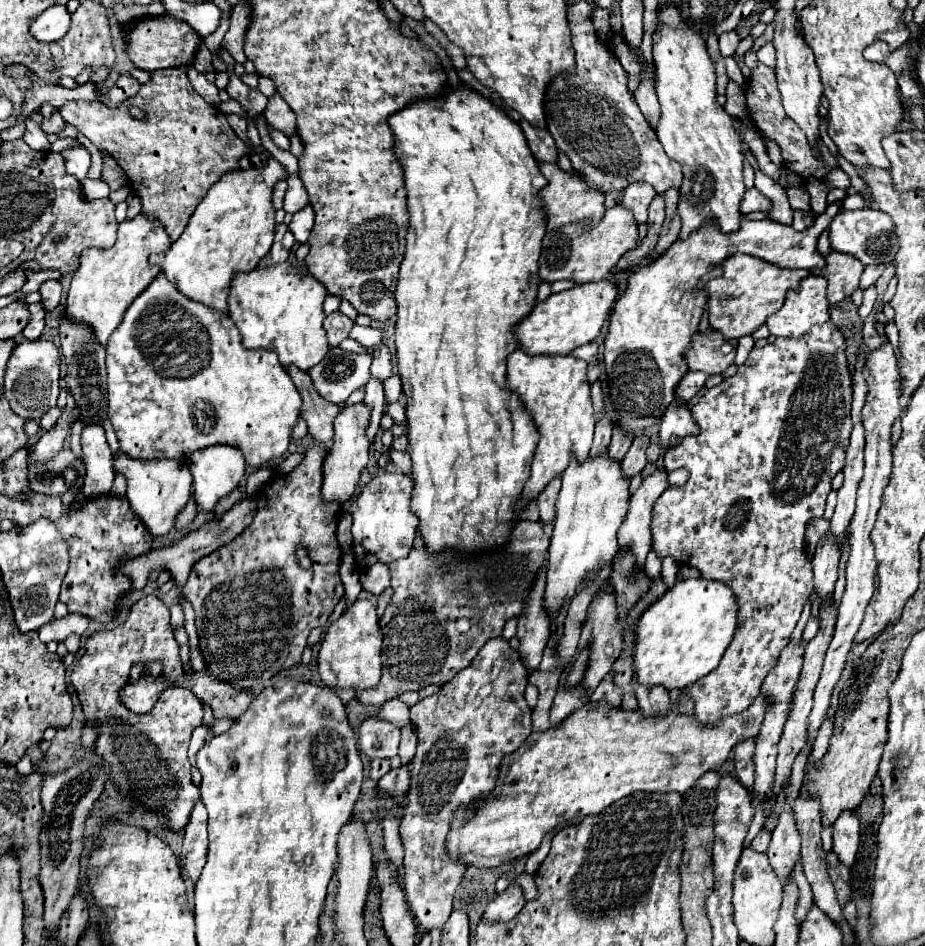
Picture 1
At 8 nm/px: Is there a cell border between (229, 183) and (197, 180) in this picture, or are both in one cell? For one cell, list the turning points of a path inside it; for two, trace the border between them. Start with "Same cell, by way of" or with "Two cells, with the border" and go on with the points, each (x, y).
Two cells, with the border (171, 243), (176, 242), (180, 238), (196, 206), (204, 199), (208, 190), (224, 174), (240, 169)

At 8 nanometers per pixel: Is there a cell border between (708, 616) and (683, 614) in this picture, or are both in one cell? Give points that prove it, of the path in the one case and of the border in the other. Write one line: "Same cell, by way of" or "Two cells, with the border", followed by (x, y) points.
Same cell, by way of (696, 618)

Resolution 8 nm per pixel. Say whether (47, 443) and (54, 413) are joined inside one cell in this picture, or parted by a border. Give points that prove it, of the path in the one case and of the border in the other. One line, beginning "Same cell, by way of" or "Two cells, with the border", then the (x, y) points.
Two cells, with the border (47, 431), (51, 430), (55, 423), (58, 423), (60, 416), (62, 416), (63, 414), (63, 409)

